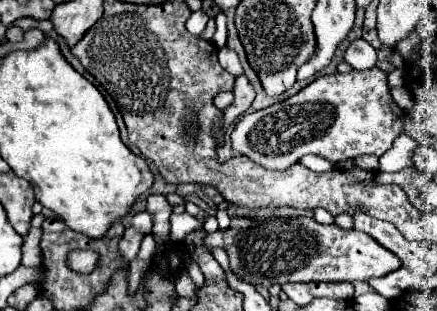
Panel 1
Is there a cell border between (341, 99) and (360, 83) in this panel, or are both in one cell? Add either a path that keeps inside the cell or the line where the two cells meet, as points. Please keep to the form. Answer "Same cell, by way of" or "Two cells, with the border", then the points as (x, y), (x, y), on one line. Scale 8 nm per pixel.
Same cell, by way of (349, 89)

